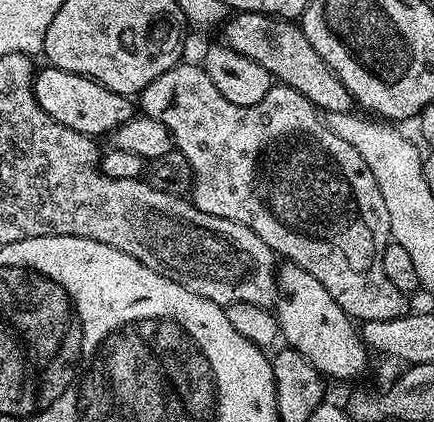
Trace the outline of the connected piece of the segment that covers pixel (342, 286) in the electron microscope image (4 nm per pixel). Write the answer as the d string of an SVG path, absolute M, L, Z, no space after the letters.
M180 61L172 69L168 69L168 73L160 73L160 77L156 77L156 81L152 81L140 92L140 100L142 99L140 111L141 114L163 123L174 139L175 148L180 153L184 153L194 174L192 202L196 205L196 209L200 209L204 213L212 213L216 217L224 217L228 221L237 221L248 229L252 229L252 233L256 233L256 237L260 237L273 249L275 256L312 273L312 277L316 277L316 281L320 281L320 285L324 285L324 289L328 289L328 293L332 293L332 301L336 301L336 305L340 305L340 309L344 309L344 313L355 321L362 323L392 321L407 314L407 292L396 289L396 285L392 285L392 281L388 281L388 273L384 273L384 261L382 260L384 249L392 242L388 205L384 205L384 193L380 193L380 185L376 185L376 177L372 177L372 169L368 169L368 165L364 165L364 157L360 157L360 153L356 153L356 149L352 145L348 145L348 141L336 137L336 133L332 133L331 124L327 120L322 120L325 118L320 114L318 108L313 107L304 97L300 97L300 93L296 93L296 89L274 85L271 86L266 96L260 101L256 101L256 105L232 105L232 101L228 101L228 97L224 97L224 93L220 93L220 89L216 89L216 85L212 85L212 77L208 77L205 66L198 64L197 67L194 63L186 62Z

